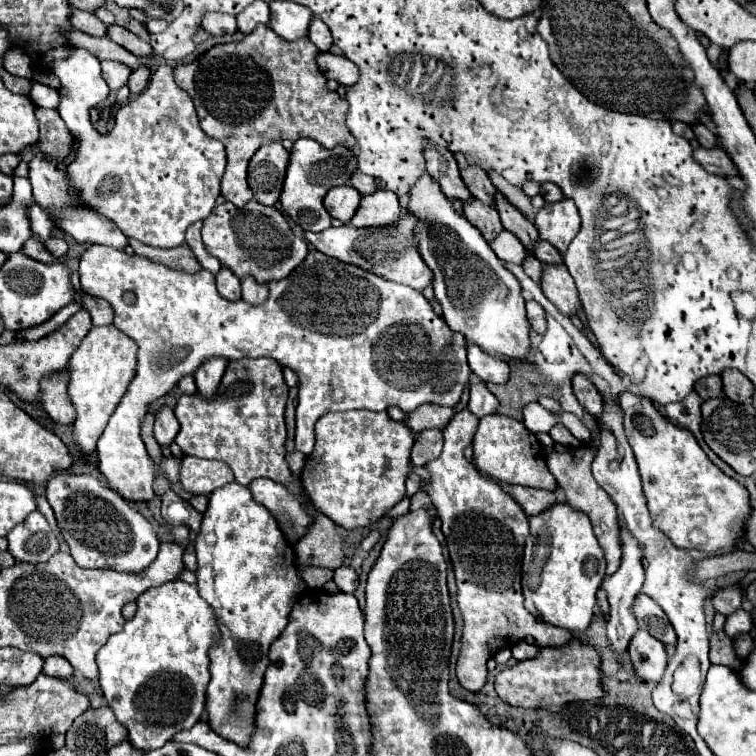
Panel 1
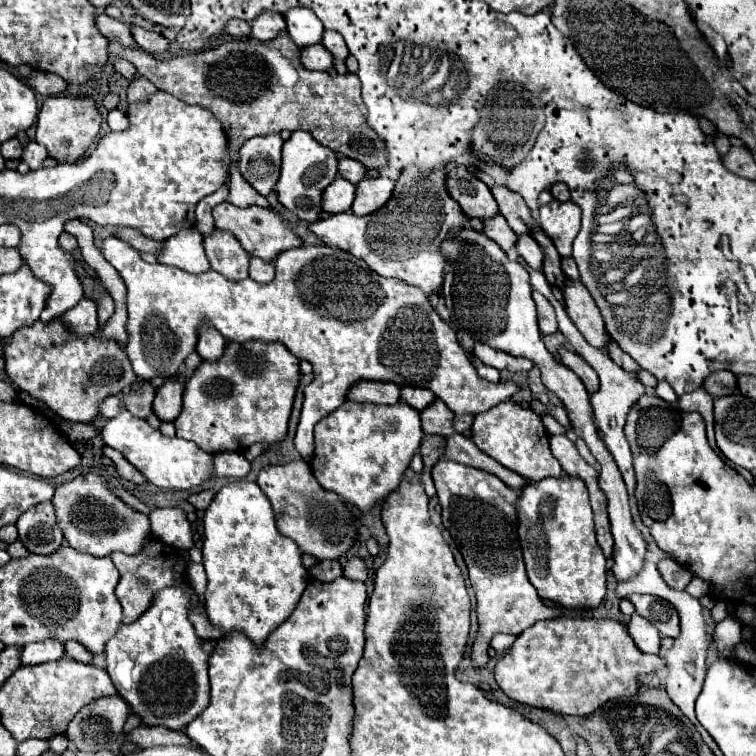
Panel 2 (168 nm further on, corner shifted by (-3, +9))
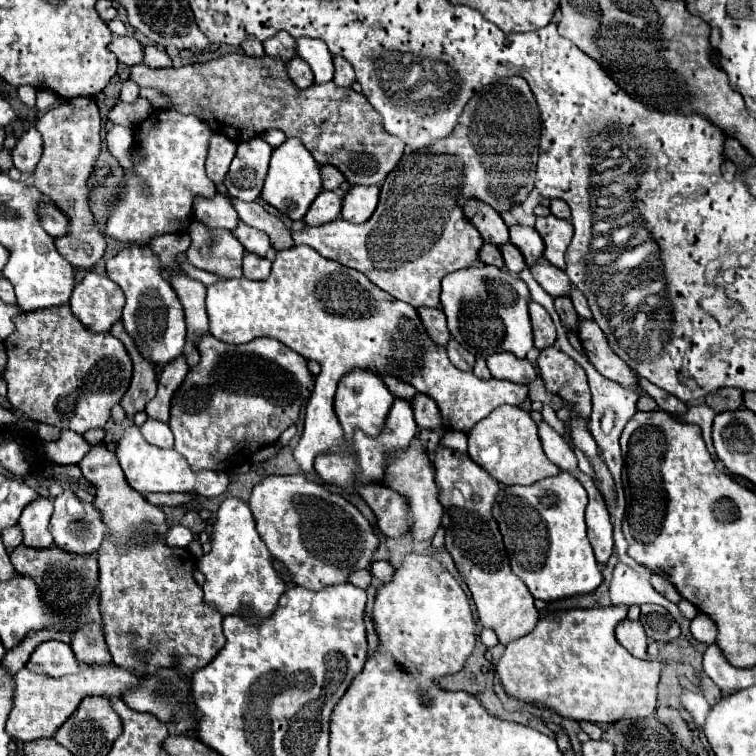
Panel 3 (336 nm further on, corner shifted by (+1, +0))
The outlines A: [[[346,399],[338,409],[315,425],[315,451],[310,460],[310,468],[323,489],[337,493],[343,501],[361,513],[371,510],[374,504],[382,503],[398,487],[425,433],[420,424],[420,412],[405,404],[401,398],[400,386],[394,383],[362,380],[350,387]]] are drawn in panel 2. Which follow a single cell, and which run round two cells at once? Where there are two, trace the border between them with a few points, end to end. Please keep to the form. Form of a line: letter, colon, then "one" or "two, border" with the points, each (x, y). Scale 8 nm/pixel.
A: two, border (400, 397), (395, 402), (385, 404), (347, 401)

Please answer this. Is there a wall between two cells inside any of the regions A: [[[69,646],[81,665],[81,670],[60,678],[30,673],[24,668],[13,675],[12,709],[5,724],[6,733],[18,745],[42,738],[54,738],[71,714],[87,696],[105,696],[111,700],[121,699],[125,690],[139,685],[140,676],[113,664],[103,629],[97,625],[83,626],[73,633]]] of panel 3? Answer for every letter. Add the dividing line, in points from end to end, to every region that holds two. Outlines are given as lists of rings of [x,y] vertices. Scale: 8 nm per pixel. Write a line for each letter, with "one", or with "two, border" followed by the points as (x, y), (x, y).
A: two, border (112, 663), (98, 666), (82, 666)

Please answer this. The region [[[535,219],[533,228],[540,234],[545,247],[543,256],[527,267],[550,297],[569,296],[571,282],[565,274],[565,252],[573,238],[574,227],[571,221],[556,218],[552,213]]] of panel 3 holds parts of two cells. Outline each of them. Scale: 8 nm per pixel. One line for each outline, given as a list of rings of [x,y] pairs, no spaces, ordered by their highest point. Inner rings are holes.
[[[552,213],[549,216],[536,217],[535,219],[536,223],[533,228],[542,238],[545,246],[544,257],[556,268],[565,270],[565,252],[574,235],[574,227],[572,227],[571,221],[556,218]]]
[[[544,255],[537,258],[536,263],[527,266],[532,277],[542,286],[543,290],[548,292],[550,297],[569,296],[570,295],[570,279],[565,274],[565,270],[556,268],[550,264]]]

